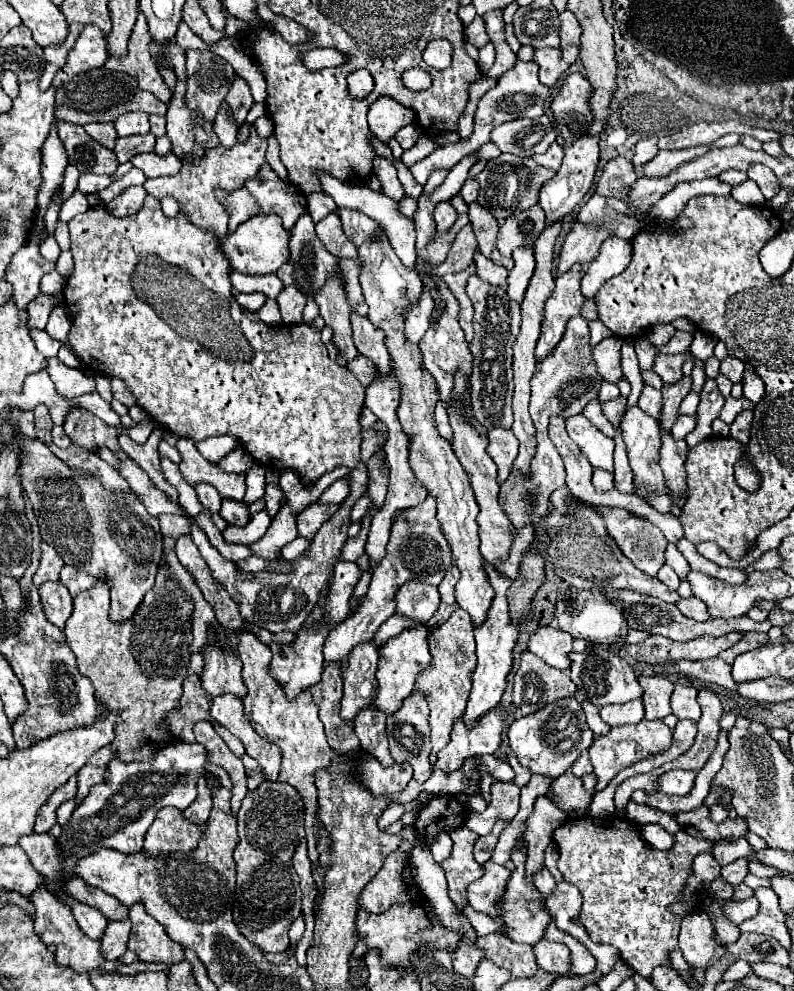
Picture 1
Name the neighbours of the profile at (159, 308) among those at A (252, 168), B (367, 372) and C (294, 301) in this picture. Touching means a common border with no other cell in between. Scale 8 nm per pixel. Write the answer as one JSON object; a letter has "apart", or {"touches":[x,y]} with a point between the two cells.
{"A":{"touches":[198,226]},"B":{"touches":[355,377]},"C":{"touches":[292,324]}}

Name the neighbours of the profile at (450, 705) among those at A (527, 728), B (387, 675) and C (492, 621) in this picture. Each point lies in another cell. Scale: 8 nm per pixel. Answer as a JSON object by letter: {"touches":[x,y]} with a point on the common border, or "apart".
{"A":"apart","B":{"touches":[425,667]},"C":{"touches":[474,669]}}

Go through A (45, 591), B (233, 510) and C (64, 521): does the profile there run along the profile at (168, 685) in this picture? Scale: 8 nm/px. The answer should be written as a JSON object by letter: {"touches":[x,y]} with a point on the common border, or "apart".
{"A":{"touches":[70,614]},"B":"apart","C":{"touches":[138,604]}}

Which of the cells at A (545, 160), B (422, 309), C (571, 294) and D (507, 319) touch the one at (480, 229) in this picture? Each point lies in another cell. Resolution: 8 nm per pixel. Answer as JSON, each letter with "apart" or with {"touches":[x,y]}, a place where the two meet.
{"A":"apart","B":"apart","C":"apart","D":"apart"}

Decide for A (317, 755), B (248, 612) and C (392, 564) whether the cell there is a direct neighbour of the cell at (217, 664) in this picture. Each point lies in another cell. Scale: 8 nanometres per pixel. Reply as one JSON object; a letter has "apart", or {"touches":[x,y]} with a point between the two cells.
{"A":{"touches":[241,674]},"B":"apart","C":"apart"}

